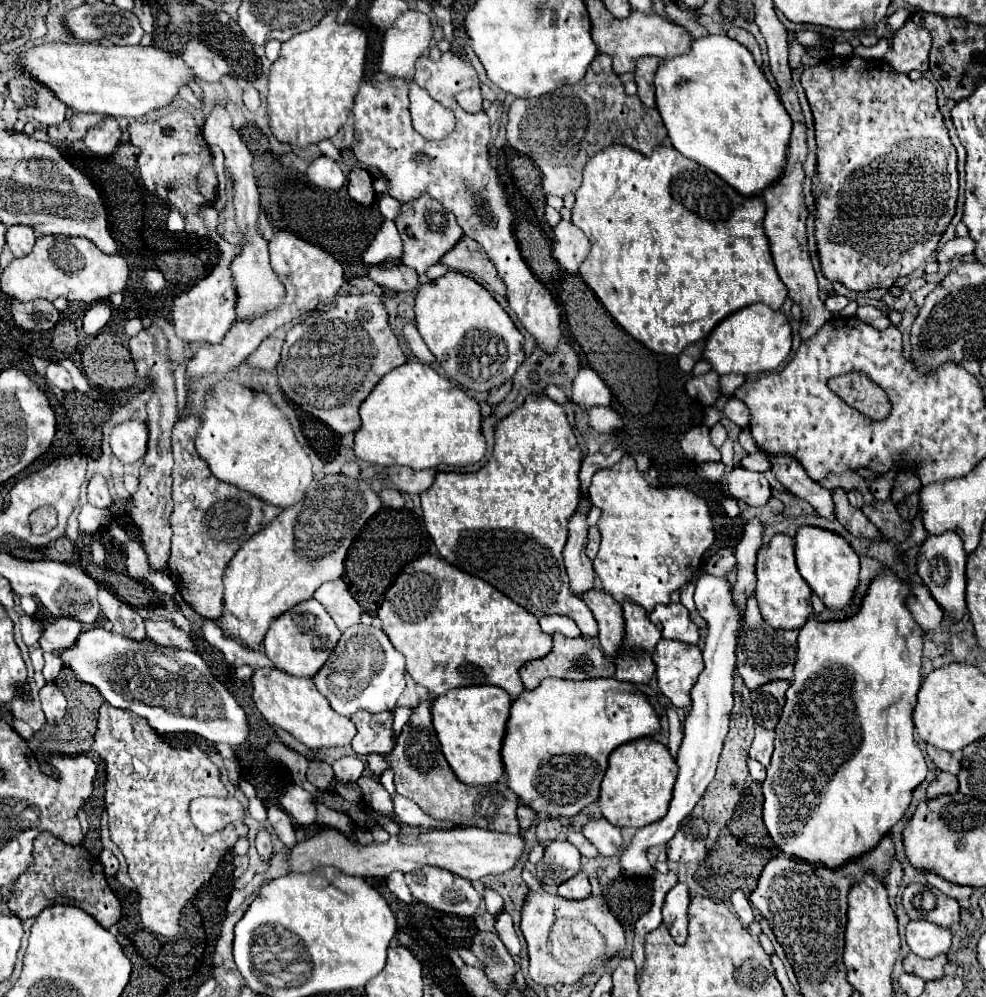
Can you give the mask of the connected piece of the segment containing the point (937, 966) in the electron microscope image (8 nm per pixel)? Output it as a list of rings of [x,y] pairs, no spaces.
[[[908,954],[902,962],[904,966],[904,972],[906,974],[914,974],[922,980],[936,980],[936,978],[942,978],[944,976],[944,964],[948,962],[948,956],[936,956],[936,958],[930,958],[930,960],[924,960],[924,958],[918,958],[916,954]]]

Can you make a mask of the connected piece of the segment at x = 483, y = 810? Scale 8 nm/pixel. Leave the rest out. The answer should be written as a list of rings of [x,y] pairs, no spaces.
[[[422,702],[414,708],[414,714],[410,716],[408,726],[400,732],[394,750],[390,754],[370,754],[368,766],[376,778],[380,778],[386,768],[392,768],[398,794],[414,800],[426,814],[436,820],[446,820],[456,826],[506,830],[508,834],[516,834],[520,830],[516,820],[518,798],[512,790],[508,790],[504,780],[488,786],[468,786],[456,778],[442,750],[438,748],[436,732],[430,718],[430,702]]]

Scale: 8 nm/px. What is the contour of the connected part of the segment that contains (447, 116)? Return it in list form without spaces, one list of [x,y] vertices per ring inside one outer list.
[[[418,86],[410,88],[410,114],[414,130],[426,140],[444,140],[454,130],[454,112],[432,100]]]

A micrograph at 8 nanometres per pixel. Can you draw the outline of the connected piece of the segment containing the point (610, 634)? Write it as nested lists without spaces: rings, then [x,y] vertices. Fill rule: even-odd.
[[[596,588],[588,590],[588,594],[584,594],[582,600],[592,610],[592,614],[598,622],[598,630],[600,630],[598,642],[600,642],[602,652],[608,658],[616,658],[622,648],[624,634],[626,634],[622,606],[616,600],[612,600],[612,596],[608,596]]]

